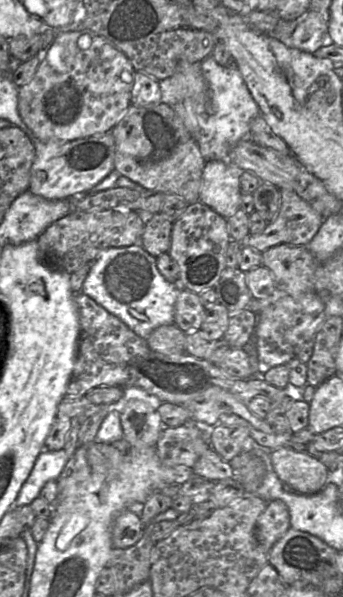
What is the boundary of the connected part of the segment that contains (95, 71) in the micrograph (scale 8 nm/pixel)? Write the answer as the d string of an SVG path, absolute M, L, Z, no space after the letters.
M76 25L44 30L44 46L37 53L39 64L34 76L19 87L19 113L34 136L41 142L73 141L111 132L131 105L135 69L112 42Z

